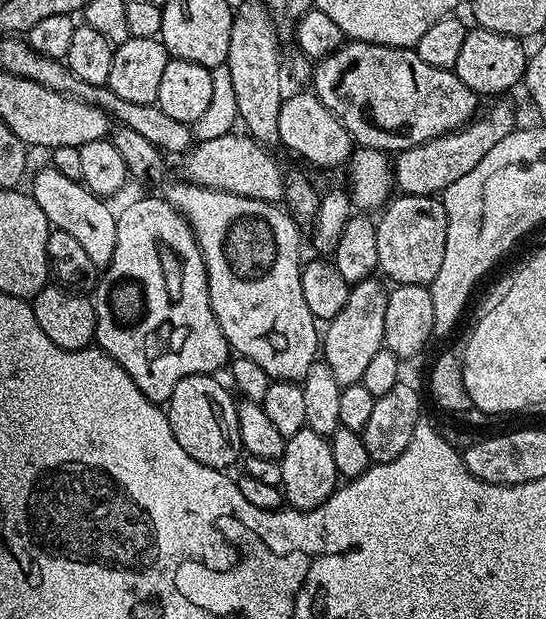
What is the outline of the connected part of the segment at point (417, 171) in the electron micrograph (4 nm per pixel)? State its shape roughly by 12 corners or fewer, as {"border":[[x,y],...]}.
{"border":[[503,101],[398,151],[394,185],[439,196],[517,128]]}

